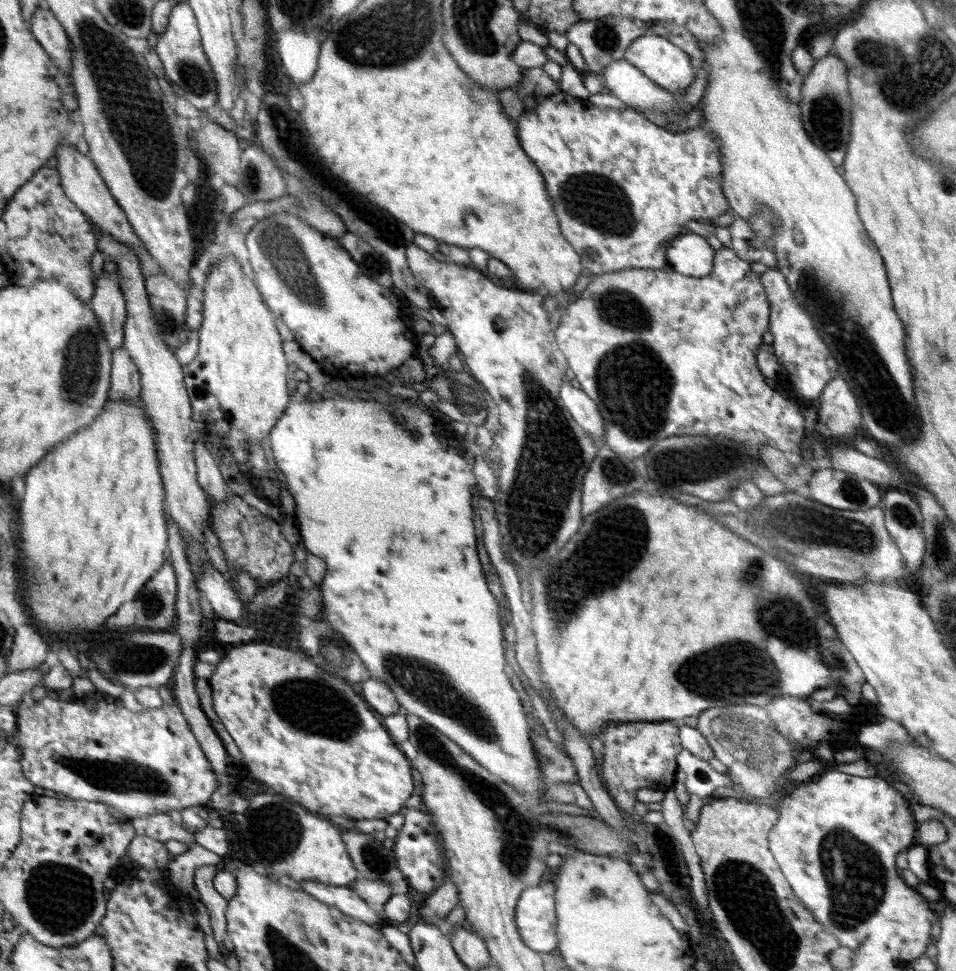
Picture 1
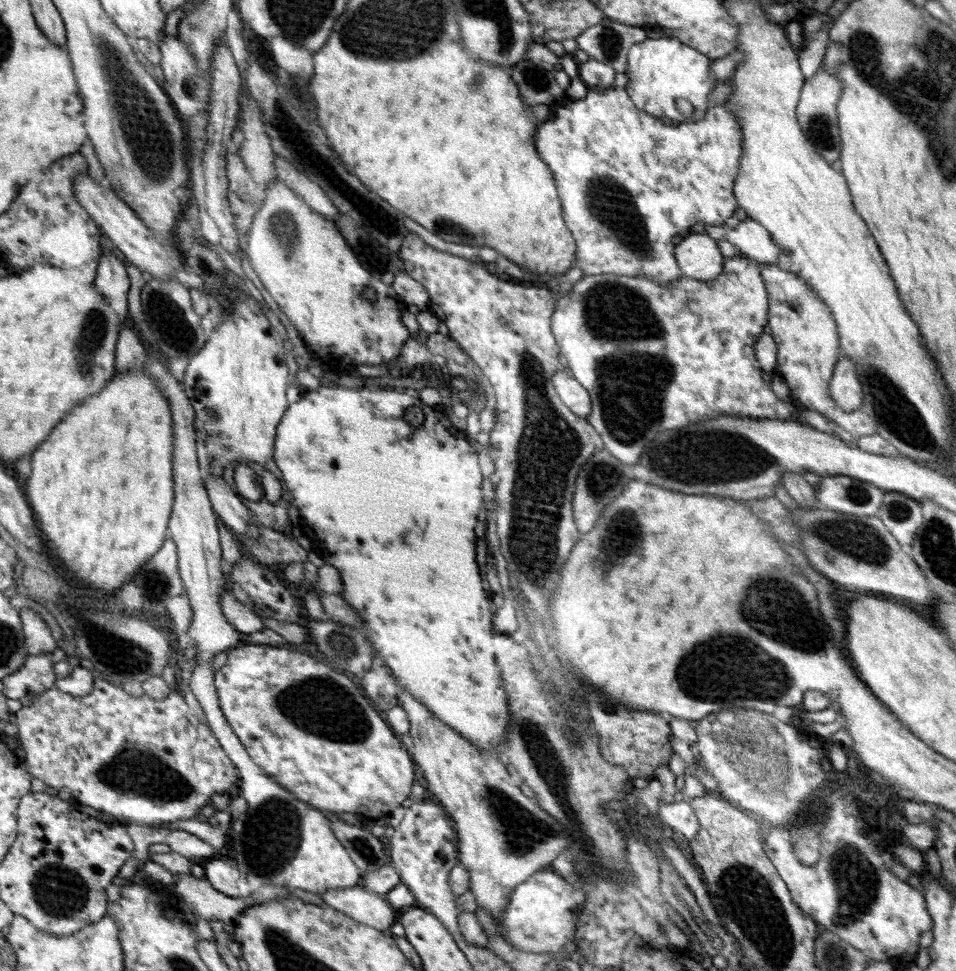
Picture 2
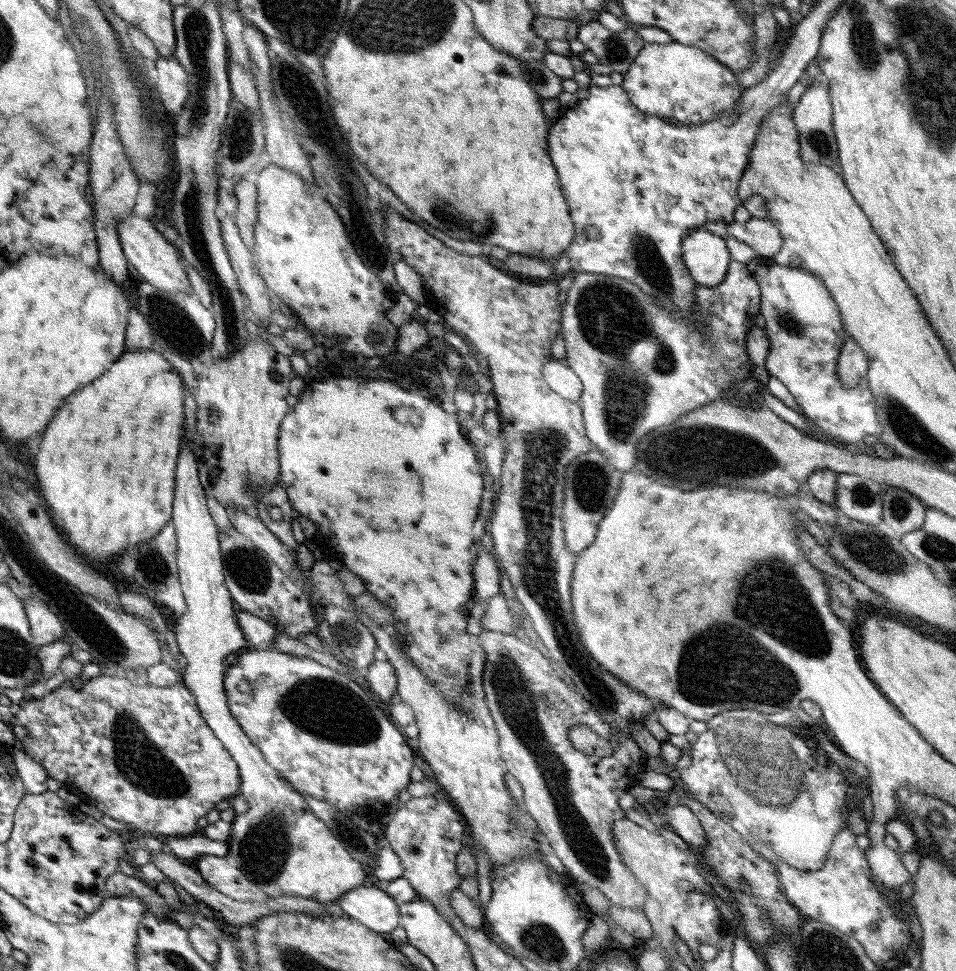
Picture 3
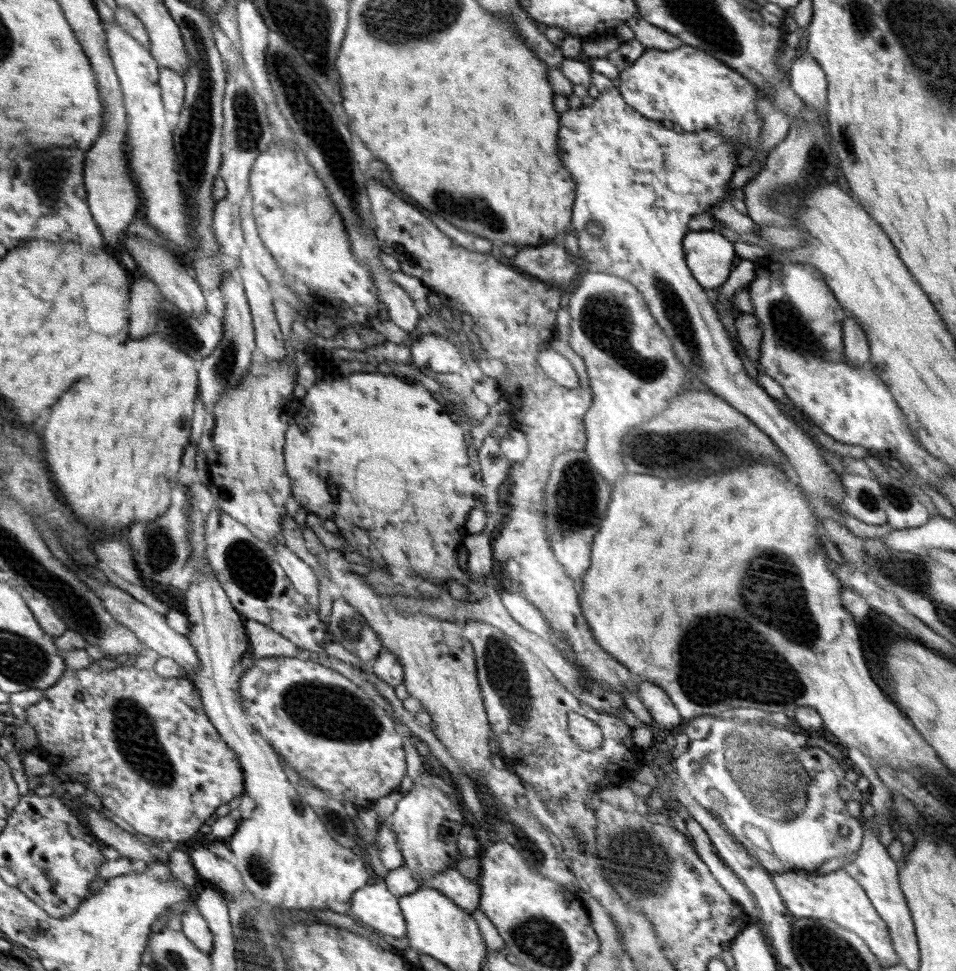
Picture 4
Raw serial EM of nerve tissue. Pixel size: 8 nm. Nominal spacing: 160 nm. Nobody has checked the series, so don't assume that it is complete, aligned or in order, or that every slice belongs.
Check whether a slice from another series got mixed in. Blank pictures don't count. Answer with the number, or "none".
none

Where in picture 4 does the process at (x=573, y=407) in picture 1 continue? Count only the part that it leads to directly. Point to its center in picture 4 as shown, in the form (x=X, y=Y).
(x=553, y=364)

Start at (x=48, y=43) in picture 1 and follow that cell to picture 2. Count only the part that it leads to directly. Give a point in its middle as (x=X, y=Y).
(x=49, y=19)

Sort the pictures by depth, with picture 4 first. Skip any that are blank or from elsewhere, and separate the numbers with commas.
4, 3, 2, 1

